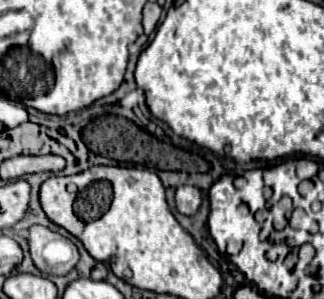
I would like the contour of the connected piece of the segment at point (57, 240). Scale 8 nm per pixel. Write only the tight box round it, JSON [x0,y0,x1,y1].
[28,226,74,276]

